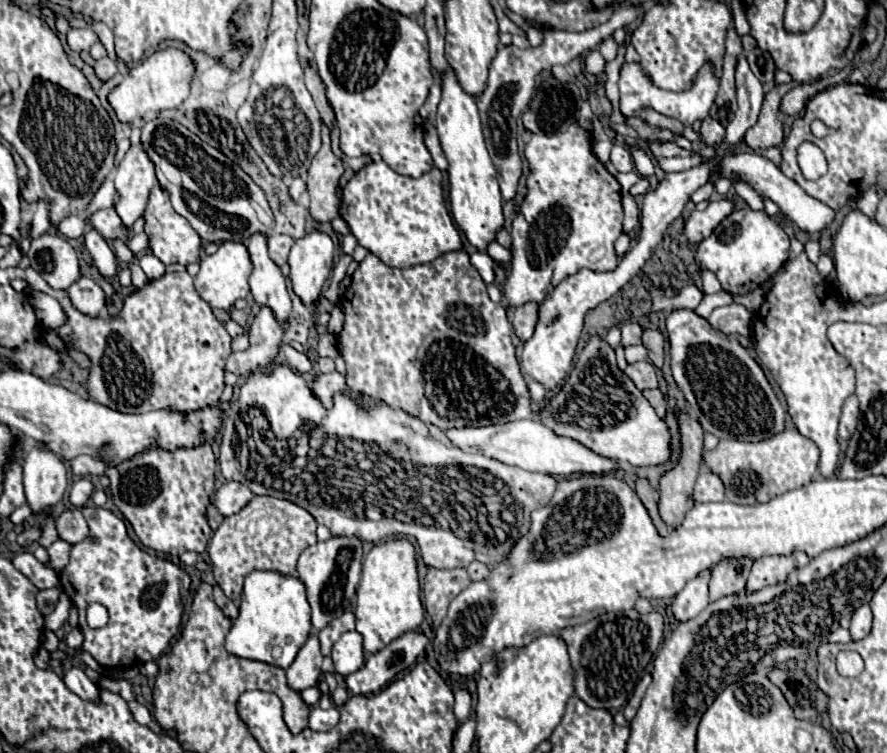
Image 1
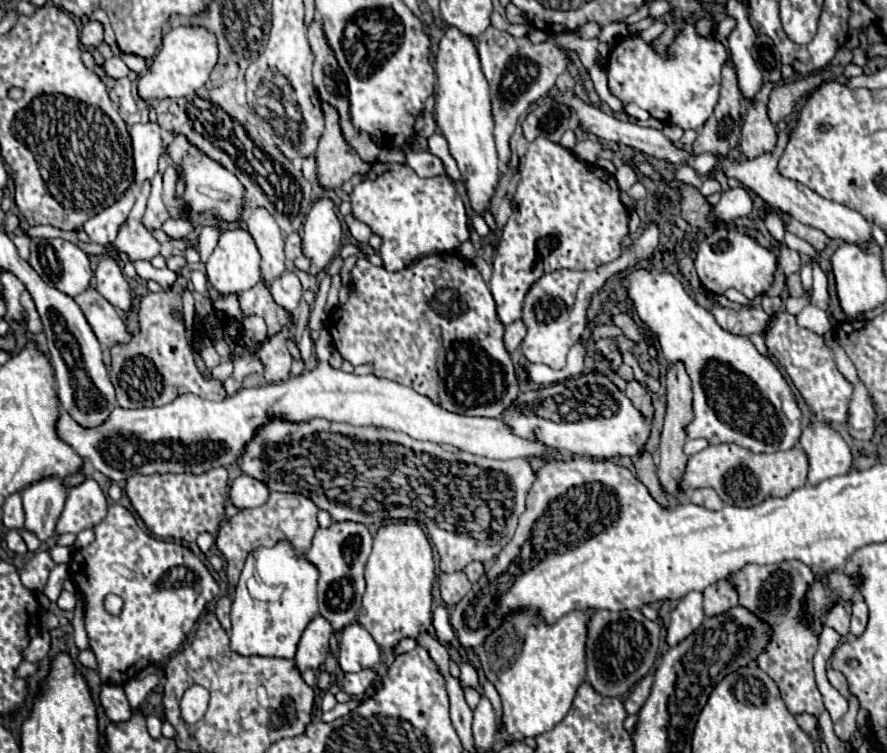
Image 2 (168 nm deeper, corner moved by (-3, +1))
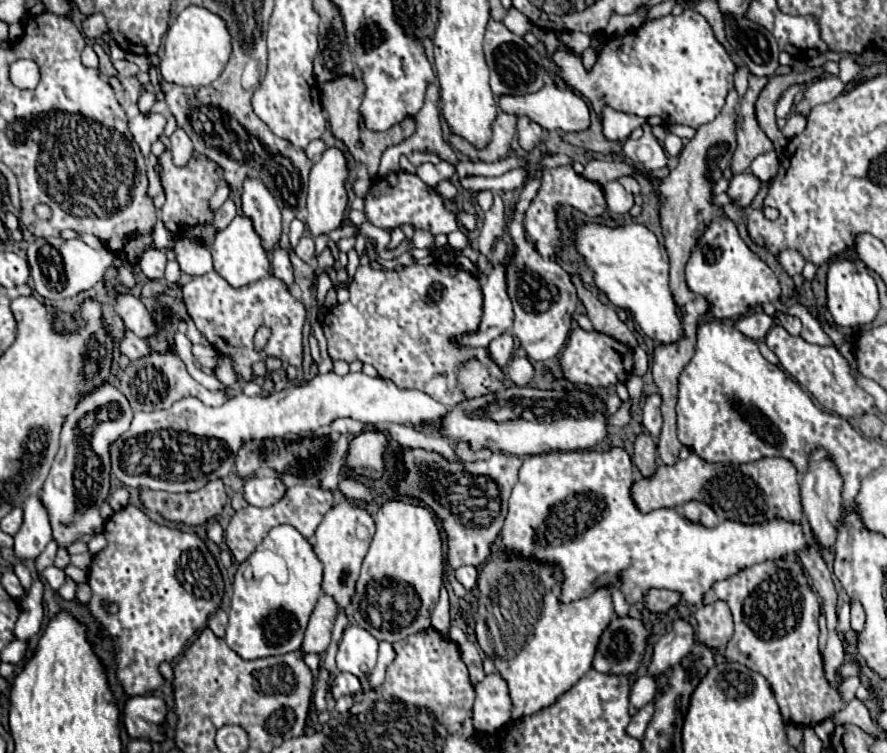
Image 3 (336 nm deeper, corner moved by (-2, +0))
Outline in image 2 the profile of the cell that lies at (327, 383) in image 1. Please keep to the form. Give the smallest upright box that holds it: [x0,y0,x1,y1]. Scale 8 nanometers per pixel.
[56,329,556,481]

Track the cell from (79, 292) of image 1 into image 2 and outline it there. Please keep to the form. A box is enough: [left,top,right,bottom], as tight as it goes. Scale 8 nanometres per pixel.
[74,285,130,347]

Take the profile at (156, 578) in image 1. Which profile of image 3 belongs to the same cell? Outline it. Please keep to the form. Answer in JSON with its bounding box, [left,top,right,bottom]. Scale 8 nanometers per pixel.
[87,506,223,696]

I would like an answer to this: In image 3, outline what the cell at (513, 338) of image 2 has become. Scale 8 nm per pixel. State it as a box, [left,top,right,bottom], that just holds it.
[487,332,513,368]

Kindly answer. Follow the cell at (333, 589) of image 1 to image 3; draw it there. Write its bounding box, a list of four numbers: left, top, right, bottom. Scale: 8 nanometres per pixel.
[315,500,375,610]

